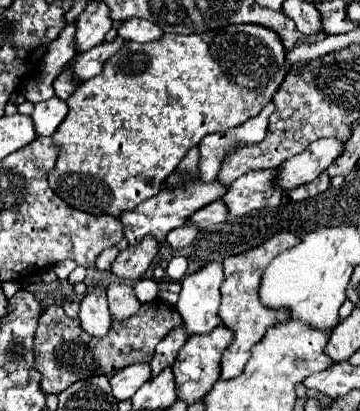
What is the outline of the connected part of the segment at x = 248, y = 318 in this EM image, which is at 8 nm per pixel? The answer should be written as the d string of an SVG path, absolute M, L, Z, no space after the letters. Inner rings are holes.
M280 232L280 234L274 234L270 240L266 240L262 246L252 248L252 250L244 252L244 254L238 254L238 256L230 256L230 258L224 260L224 264L222 264L224 266L224 282L220 286L222 306L218 310L218 316L220 316L222 324L232 330L234 338L232 338L230 346L224 350L224 354L222 354L220 380L230 380L230 378L240 376L242 370L244 370L244 364L250 358L250 348L264 338L264 334L266 334L266 330L270 326L288 322L286 312L270 310L270 308L262 306L262 302L258 298L258 288L260 288L260 276L262 276L264 268L270 264L270 260L276 258L278 252L296 246L298 242L300 242L300 238L294 236L292 232Z

